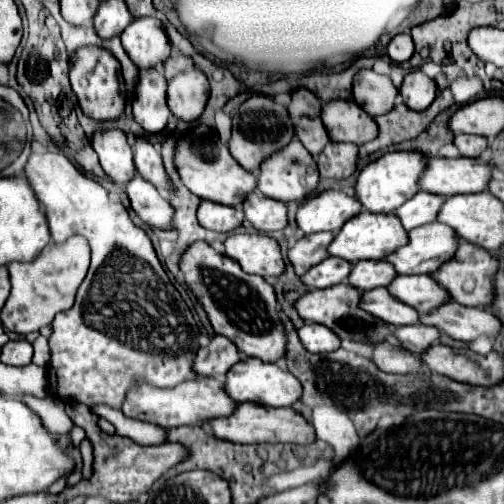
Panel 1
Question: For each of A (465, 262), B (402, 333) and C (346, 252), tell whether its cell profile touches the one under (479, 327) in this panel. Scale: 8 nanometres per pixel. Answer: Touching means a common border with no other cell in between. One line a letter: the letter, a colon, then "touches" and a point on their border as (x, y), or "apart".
A: touches (465, 305)
B: touches (430, 326)
C: apart

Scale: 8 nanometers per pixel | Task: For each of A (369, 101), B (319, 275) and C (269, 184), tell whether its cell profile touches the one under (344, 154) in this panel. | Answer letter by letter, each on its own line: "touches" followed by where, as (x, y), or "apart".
A: apart
B: apart
C: touches (317, 169)

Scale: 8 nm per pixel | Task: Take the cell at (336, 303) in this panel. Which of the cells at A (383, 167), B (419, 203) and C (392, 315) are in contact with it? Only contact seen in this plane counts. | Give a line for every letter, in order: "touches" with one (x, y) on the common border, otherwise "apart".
A: apart
B: apart
C: touches (372, 315)

